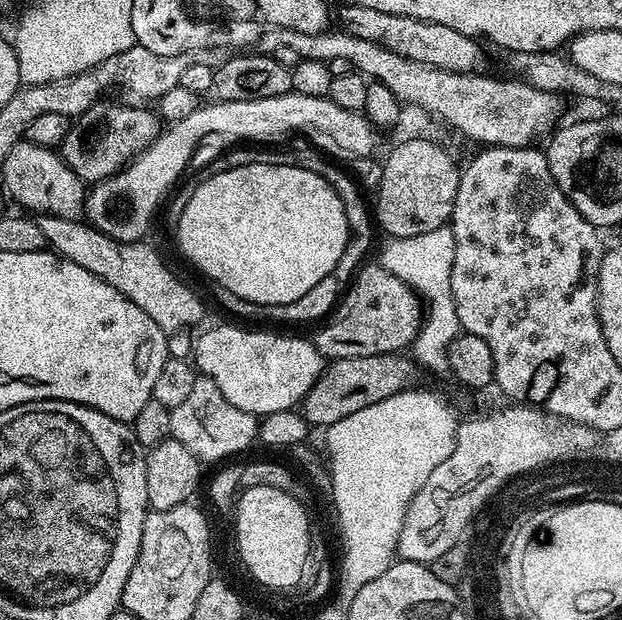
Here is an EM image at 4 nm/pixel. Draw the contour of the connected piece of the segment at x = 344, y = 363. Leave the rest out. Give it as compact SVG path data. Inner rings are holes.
M390 352L380 356L362 356L361 358L341 358L330 361L324 367L323 372L301 401L301 415L308 425L315 424L320 430L326 430L331 425L336 424L341 418L349 418L349 414L357 414L357 410L365 410L365 406L373 406L373 402L381 402L398 392L405 392L416 383L416 365L410 359L406 360L406 355Z

